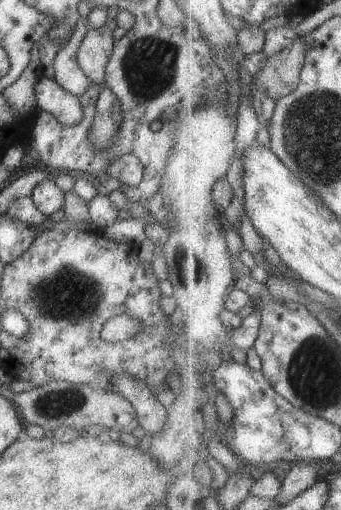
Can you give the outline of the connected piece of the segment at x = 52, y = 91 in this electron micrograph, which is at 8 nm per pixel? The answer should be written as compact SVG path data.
M37 77L34 95L38 110L52 114L59 124L71 126L81 120L82 106L78 97L63 90L54 79Z

